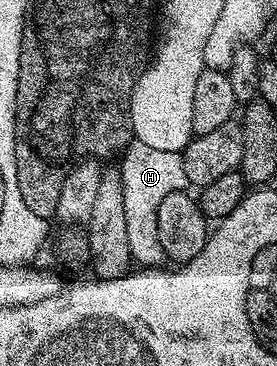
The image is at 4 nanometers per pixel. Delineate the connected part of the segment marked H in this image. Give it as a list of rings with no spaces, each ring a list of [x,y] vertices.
[[[133,141],[123,151],[124,159],[118,163],[122,180],[122,200],[125,204],[126,236],[130,242],[133,263],[140,268],[160,268],[166,259],[162,252],[162,244],[158,244],[158,228],[156,213],[158,204],[170,196],[170,192],[189,189],[183,153],[161,152],[158,148],[150,148],[147,144]]]

